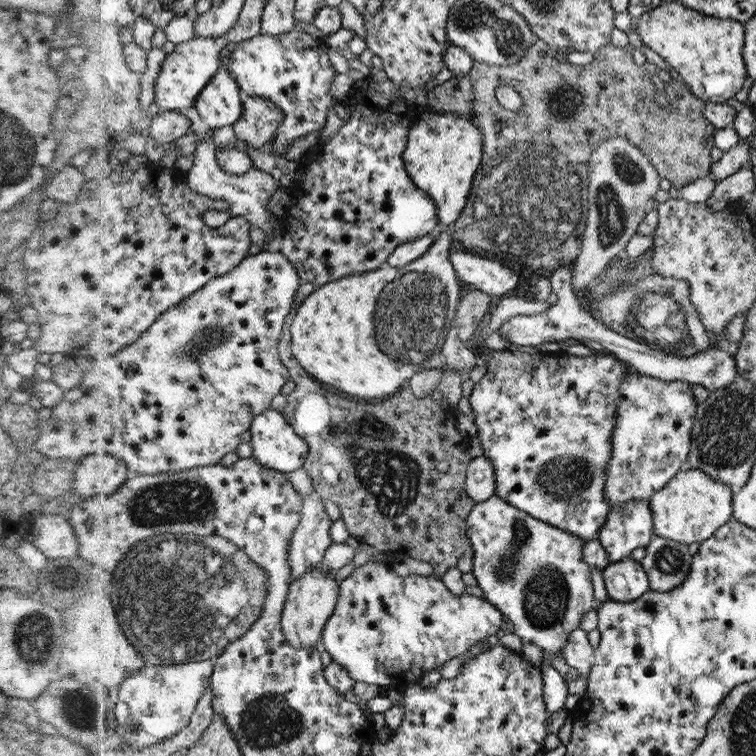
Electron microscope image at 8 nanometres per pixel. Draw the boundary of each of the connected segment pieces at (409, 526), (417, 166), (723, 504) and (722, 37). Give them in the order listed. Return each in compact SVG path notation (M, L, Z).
M298 293L280 345L284 365L292 371L296 382L296 388L288 396L289 403L284 413L288 422L311 446L304 468L314 480L317 495L340 506L352 537L382 552L400 550L405 557L430 563L434 568L434 577L444 576L449 568L458 566L459 558L472 547L468 518L476 502L466 490L468 468L473 460L467 455L467 448L472 438L464 438L456 432L452 414L444 412L438 406L438 401L432 400L431 394L410 398L408 394L404 396L402 389L394 393L392 398L372 404L364 400L348 400L346 394L340 396L322 388L322 384L296 358L293 349L291 326L303 299L303 295Z
M430 111L422 112L420 118L412 125L412 138L408 139L408 170L416 178L416 186L431 195L438 207L439 222L451 227L463 212L468 195L477 179L482 162L482 132L468 119L456 114L440 114Z
M680 469L659 492L650 498L656 537L674 540L685 545L706 541L727 524L732 514L732 490L727 483L713 479L703 470Z
M662 1L650 9L645 16L638 18L637 34L641 41L661 56L680 76L690 89L690 92L708 103L724 103L734 98L740 92L748 75L744 46L746 42L746 27L736 19L716 18L706 16L692 7L687 7L682 1Z

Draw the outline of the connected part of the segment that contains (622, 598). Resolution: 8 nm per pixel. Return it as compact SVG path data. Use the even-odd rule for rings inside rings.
M624 559L609 566L602 572L604 587L608 593L608 599L616 602L636 601L651 590L650 578L644 571L641 562Z

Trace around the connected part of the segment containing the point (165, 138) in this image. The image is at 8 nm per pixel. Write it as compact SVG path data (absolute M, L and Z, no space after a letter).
M160 112L153 117L151 136L165 147L192 132L192 120L179 112Z

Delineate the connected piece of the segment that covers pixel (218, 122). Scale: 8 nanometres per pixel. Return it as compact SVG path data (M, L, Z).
M222 68L204 90L195 108L210 129L235 126L244 115L243 88L238 79L230 76L229 68Z

